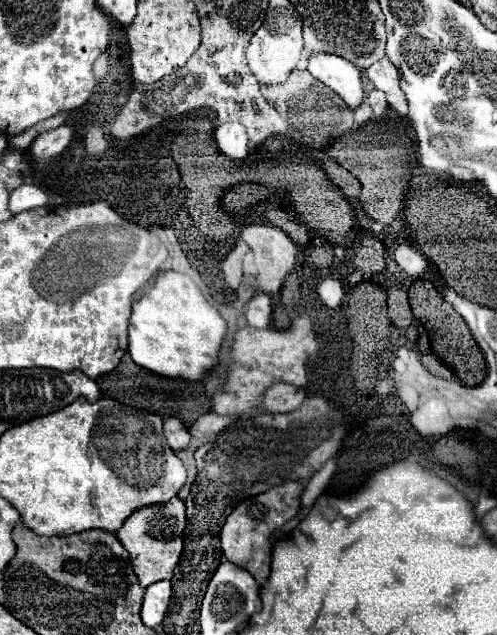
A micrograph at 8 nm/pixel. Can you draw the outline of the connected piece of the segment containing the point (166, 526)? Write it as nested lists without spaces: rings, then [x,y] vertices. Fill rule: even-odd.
[[[174,497],[164,507],[156,507],[156,505],[144,507],[126,519],[126,523],[122,525],[116,537],[128,549],[130,563],[142,587],[148,587],[162,579],[170,579],[174,575],[174,567],[184,549],[184,539],[182,539],[184,527],[186,527],[186,507],[178,497]]]

